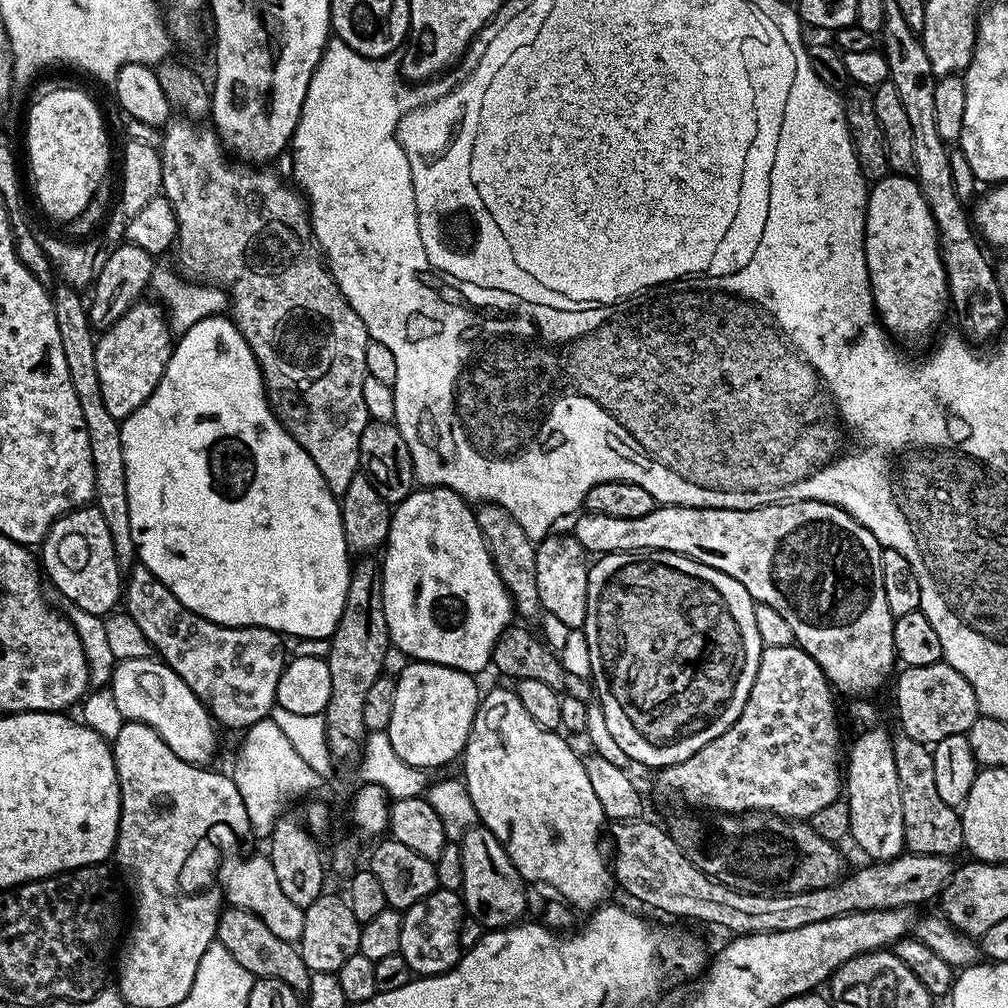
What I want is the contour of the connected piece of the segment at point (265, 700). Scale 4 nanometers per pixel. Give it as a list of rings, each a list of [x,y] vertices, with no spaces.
[[[139,562],[127,573],[122,604],[128,607],[137,630],[156,647],[155,655],[190,686],[217,725],[246,730],[271,713],[278,678],[286,663],[286,640],[281,633],[258,626],[231,628],[210,622],[182,606],[172,591]]]

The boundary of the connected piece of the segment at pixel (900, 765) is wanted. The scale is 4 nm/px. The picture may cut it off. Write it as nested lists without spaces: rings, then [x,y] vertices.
[[[900,734],[892,741],[894,750],[894,762],[898,770],[898,782],[902,794],[902,818],[904,819],[904,843],[909,853],[918,855],[938,855],[947,858],[954,857],[956,851],[964,848],[964,835],[962,834],[962,822],[957,809],[946,806],[938,795],[934,779],[934,758],[932,748],[927,744],[918,742],[914,738]]]

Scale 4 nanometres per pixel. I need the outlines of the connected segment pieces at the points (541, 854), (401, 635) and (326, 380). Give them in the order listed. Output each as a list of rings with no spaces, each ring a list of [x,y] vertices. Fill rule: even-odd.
[[[511,687],[496,688],[493,692],[485,691],[480,704],[476,707],[476,717],[462,753],[462,761],[464,760],[462,781],[464,787],[468,789],[470,802],[473,804],[474,810],[477,811],[479,823],[483,827],[490,829],[494,834],[494,838],[498,838],[498,842],[502,842],[510,862],[514,862],[514,866],[519,870],[525,881],[549,884],[554,890],[558,890],[558,894],[562,894],[562,898],[567,900],[573,909],[588,908],[587,910],[595,910],[609,899],[608,887],[613,887],[614,884],[614,876],[610,871],[609,861],[607,864],[604,861],[603,854],[600,853],[600,827],[605,826],[606,819],[602,806],[599,805],[598,797],[594,794],[593,787],[590,786],[590,779],[584,769],[583,759],[580,756],[576,757],[575,750],[563,738],[565,739],[559,731],[551,732],[542,726],[538,726],[538,722],[534,722],[534,718],[530,718],[530,714],[526,714],[525,708],[522,707],[522,702],[518,702],[515,691]]]
[[[425,488],[414,490],[406,497],[401,504],[395,505],[388,531],[388,542],[383,549],[382,555],[382,602],[386,610],[386,626],[388,627],[388,639],[398,650],[402,650],[413,661],[426,664],[441,664],[447,668],[457,668],[460,672],[477,674],[492,663],[492,651],[497,648],[496,639],[503,636],[513,623],[514,605],[512,597],[509,596],[502,578],[492,561],[492,555],[488,553],[488,544],[484,540],[482,530],[478,530],[476,513],[473,505],[459,496],[454,490],[449,488]]]
[[[176,118],[163,129],[161,146],[159,148],[160,161],[162,162],[162,195],[174,206],[174,214],[178,218],[178,249],[180,248],[180,264],[184,267],[183,275],[189,281],[204,281],[214,284],[218,288],[225,289],[230,297],[230,316],[236,321],[238,330],[248,337],[248,345],[256,355],[256,361],[260,364],[260,373],[264,375],[264,391],[268,393],[268,402],[273,412],[280,417],[284,429],[291,434],[298,446],[314,458],[314,466],[322,474],[328,489],[332,495],[339,498],[346,494],[346,486],[350,486],[351,479],[361,471],[360,443],[362,442],[362,430],[366,430],[369,422],[369,414],[366,410],[366,398],[362,398],[362,382],[366,379],[366,346],[370,339],[362,318],[355,310],[353,301],[340,293],[340,287],[336,285],[336,279],[332,277],[329,265],[326,263],[319,247],[317,237],[314,235],[308,218],[307,203],[299,191],[291,183],[279,176],[268,166],[249,166],[244,162],[237,162],[230,158],[221,139],[215,131],[202,128],[199,123],[185,118]],[[252,316],[260,316],[256,325],[252,328]]]

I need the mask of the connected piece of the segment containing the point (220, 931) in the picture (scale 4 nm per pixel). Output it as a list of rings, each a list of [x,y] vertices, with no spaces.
[[[231,906],[225,909],[225,912],[221,911],[216,917],[216,940],[226,946],[226,950],[230,950],[232,957],[242,962],[246,970],[252,972],[253,977],[278,978],[278,982],[286,982],[286,986],[290,986],[295,992],[307,993],[312,972],[306,962],[302,962],[299,947],[293,941],[278,938],[266,927],[266,922],[250,914],[250,910]]]

